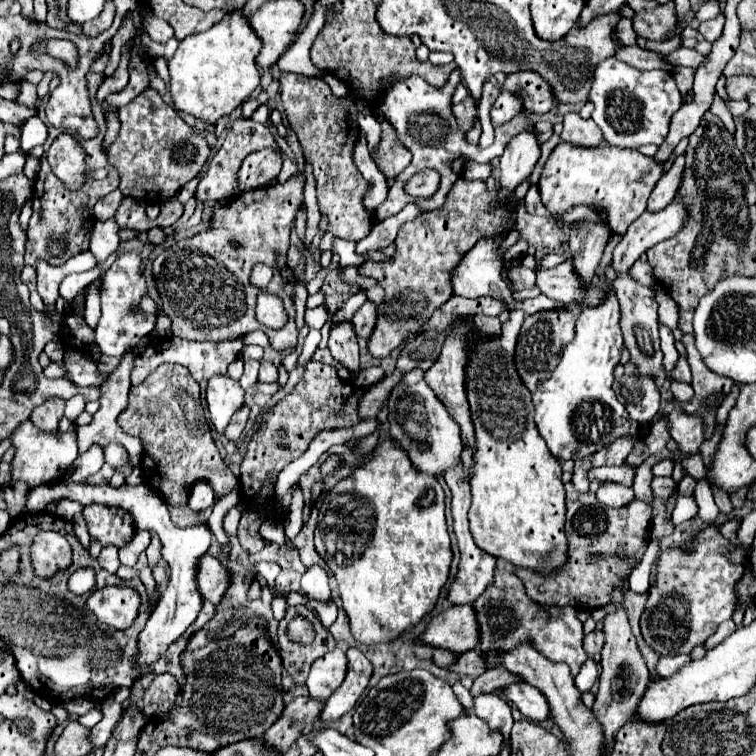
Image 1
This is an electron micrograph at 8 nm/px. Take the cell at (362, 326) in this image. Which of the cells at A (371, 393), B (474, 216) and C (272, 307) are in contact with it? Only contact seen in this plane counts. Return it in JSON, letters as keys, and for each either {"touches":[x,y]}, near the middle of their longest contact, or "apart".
{"A":"apart","B":{"touches":[375,322]},"C":"apart"}

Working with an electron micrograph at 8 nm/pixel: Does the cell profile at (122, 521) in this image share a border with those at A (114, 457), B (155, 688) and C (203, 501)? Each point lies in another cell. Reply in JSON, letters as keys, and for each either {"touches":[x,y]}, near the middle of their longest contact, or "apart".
{"A":"apart","B":"apart","C":"apart"}

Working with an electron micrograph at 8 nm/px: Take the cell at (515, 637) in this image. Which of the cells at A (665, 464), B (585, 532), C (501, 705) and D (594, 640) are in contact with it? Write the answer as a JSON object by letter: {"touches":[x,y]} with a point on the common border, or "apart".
{"A":"apart","B":{"touches":[538,601]},"C":"apart","D":{"touches":[583,647]}}

